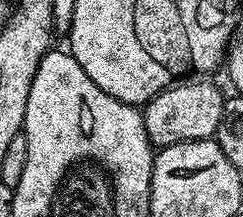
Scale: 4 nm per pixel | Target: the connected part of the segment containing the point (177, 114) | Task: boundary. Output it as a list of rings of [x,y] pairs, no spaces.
[[[211,80],[195,81],[199,82],[184,81],[182,84],[172,85],[155,95],[142,107],[145,132],[149,136],[152,147],[162,148],[202,138],[214,139],[217,124],[221,124],[225,94],[222,94],[213,83],[207,82]]]

